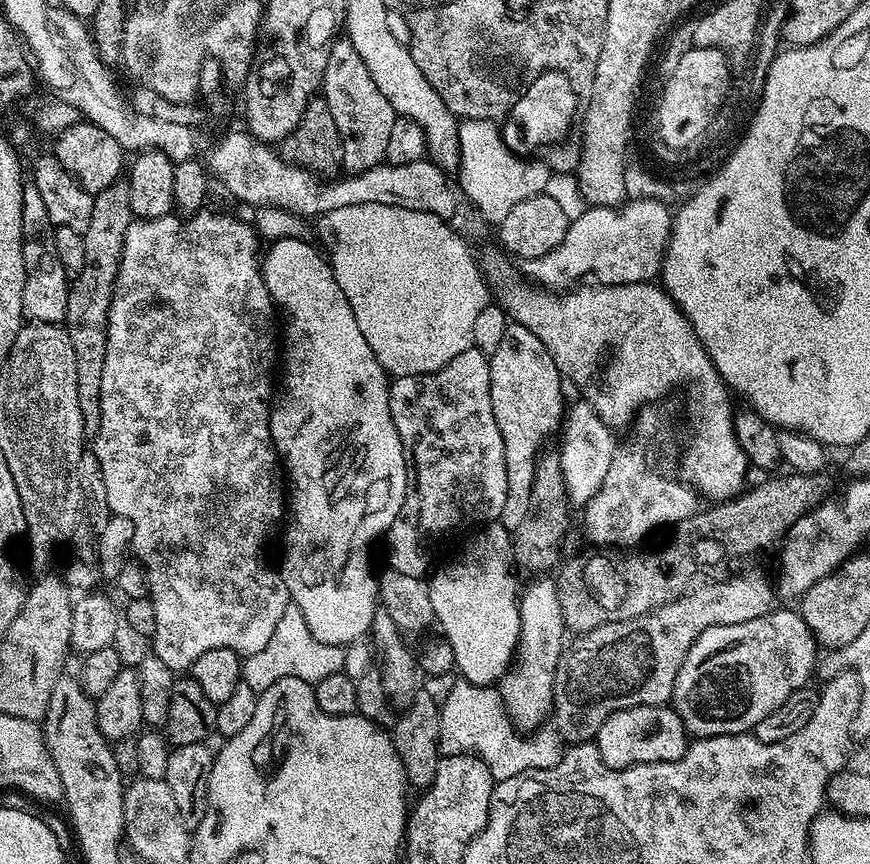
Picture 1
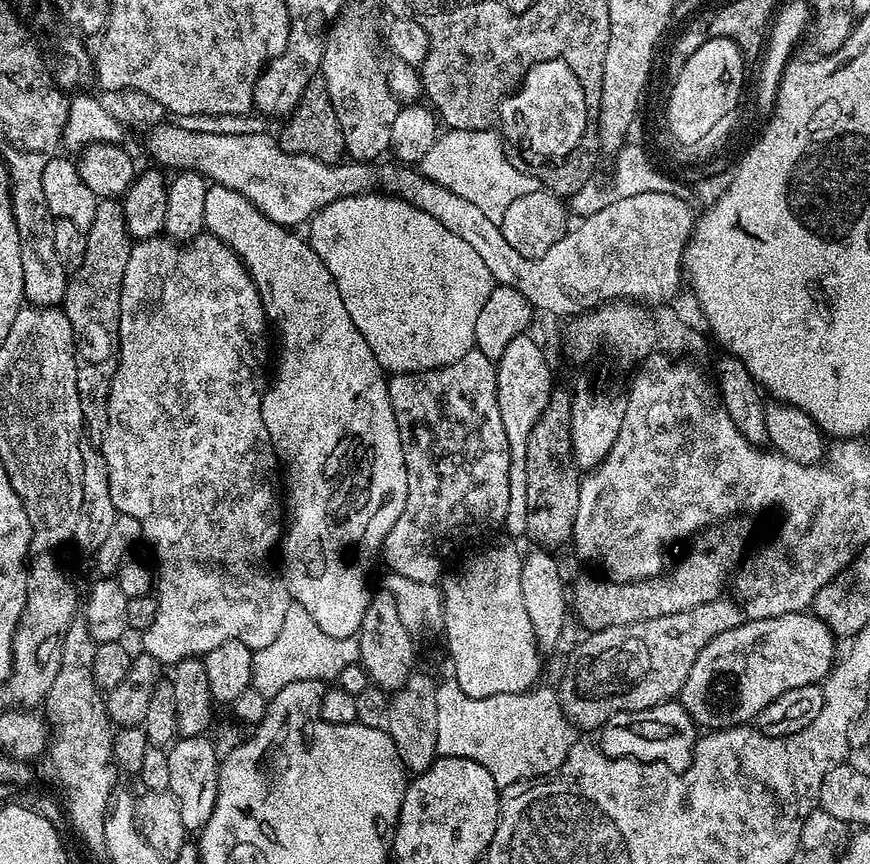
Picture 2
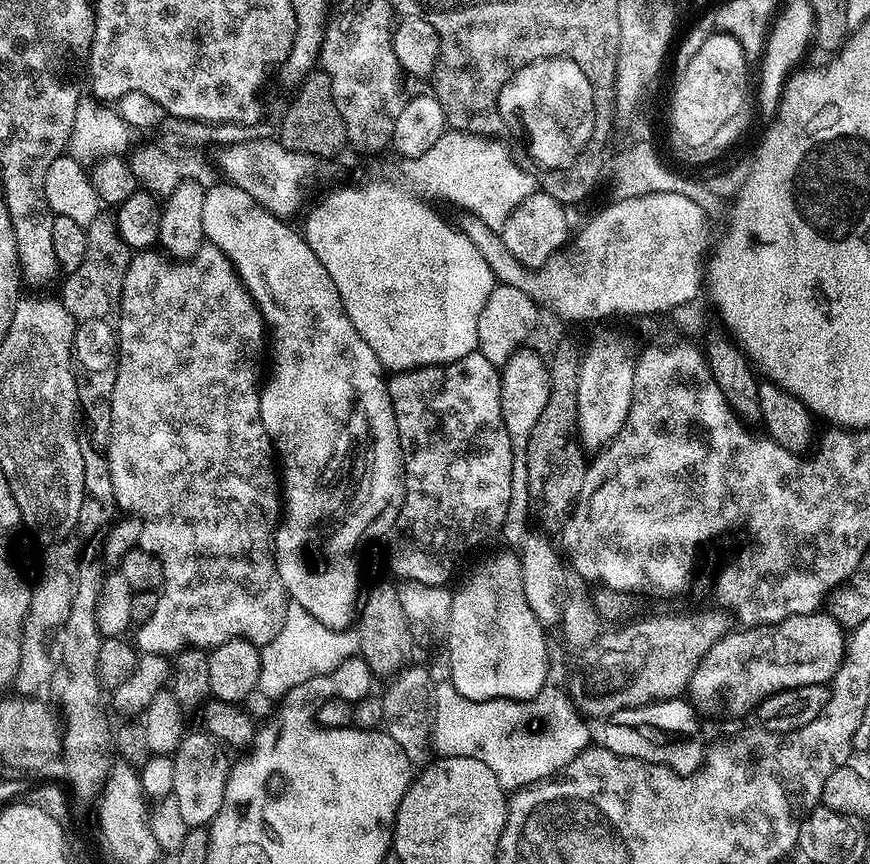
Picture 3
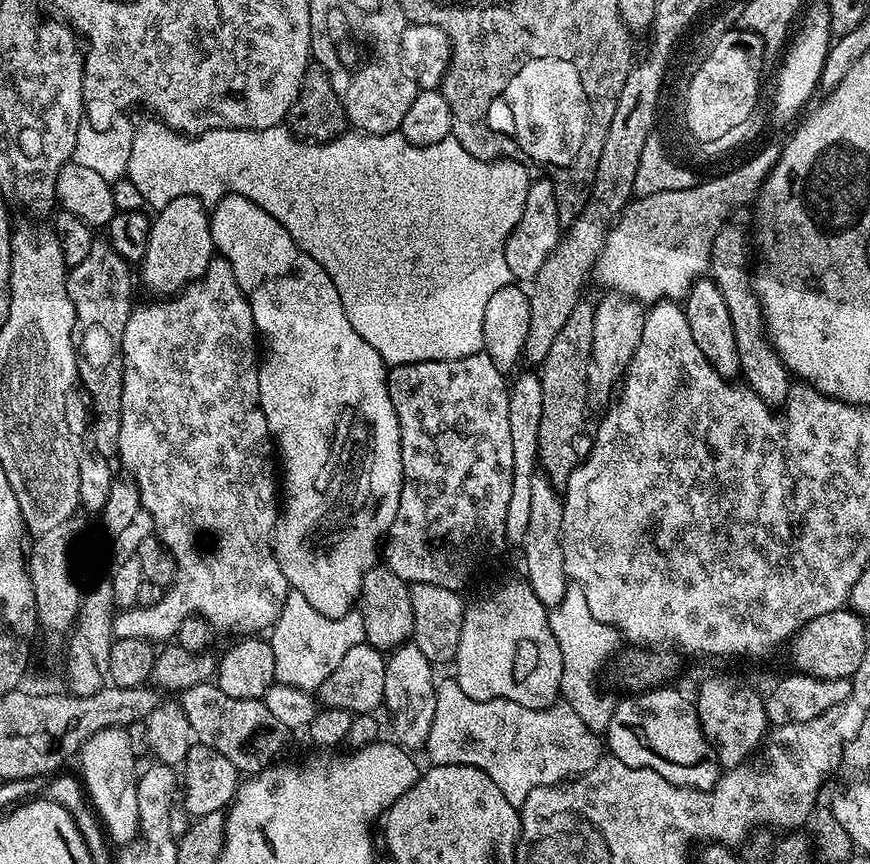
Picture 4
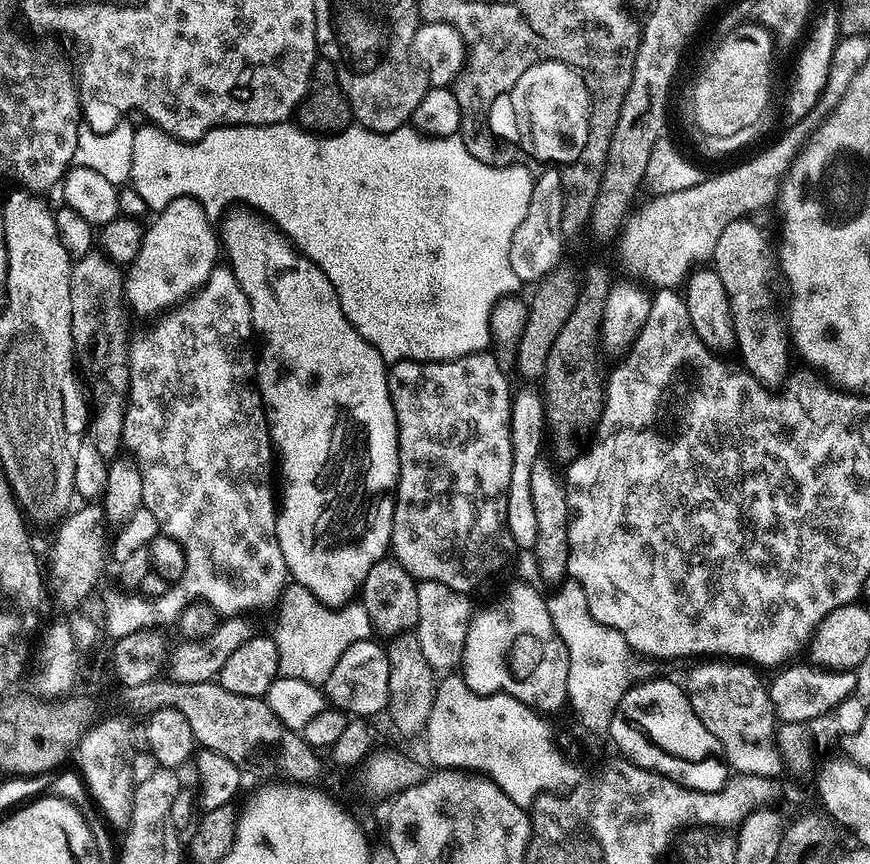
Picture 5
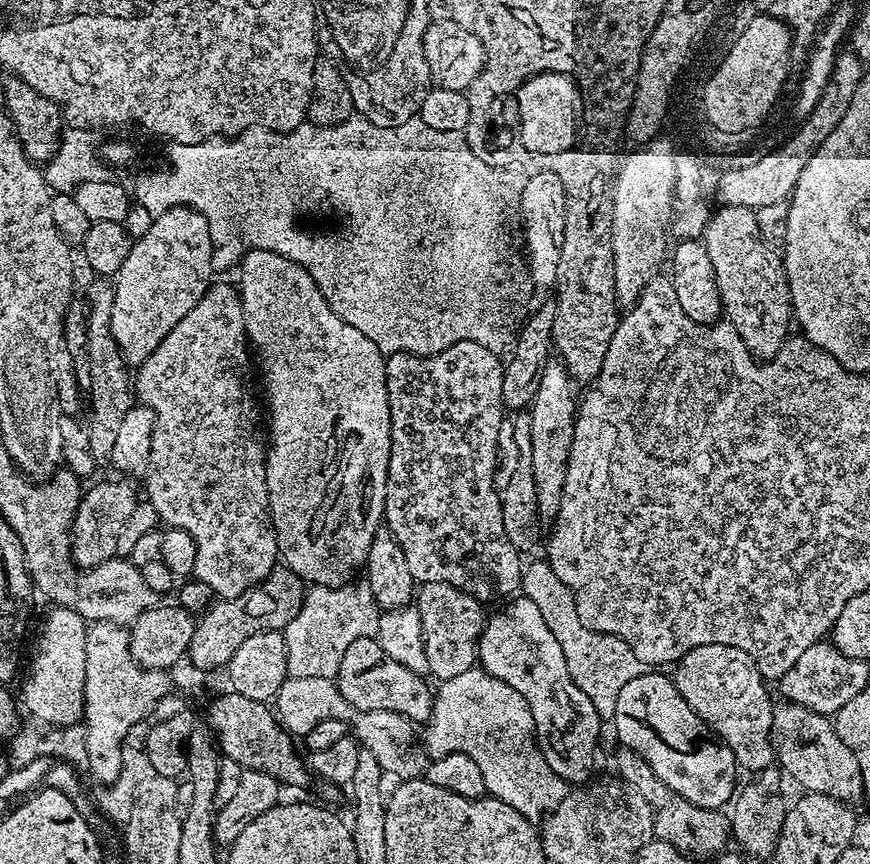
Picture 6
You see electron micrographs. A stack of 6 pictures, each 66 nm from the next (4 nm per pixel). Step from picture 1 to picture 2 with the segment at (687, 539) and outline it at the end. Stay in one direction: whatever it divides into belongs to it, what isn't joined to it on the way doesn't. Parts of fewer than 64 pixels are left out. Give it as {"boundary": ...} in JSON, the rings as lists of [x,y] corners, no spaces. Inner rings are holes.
{"boundary":[[[729,518],[717,522],[691,537],[687,545],[688,553],[680,560],[680,569],[676,576],[669,580],[665,578],[649,578],[646,580],[633,580],[631,582],[617,582],[611,578],[599,580],[596,576],[584,576],[576,585],[570,588],[570,608],[580,619],[580,624],[589,633],[606,630],[610,626],[622,626],[634,622],[650,622],[654,618],[666,618],[670,614],[682,614],[686,610],[694,610],[694,606],[702,606],[711,600],[719,600],[725,595],[724,583],[729,583],[730,577],[739,569],[745,559],[744,547],[748,544],[748,524],[744,518]]]}

